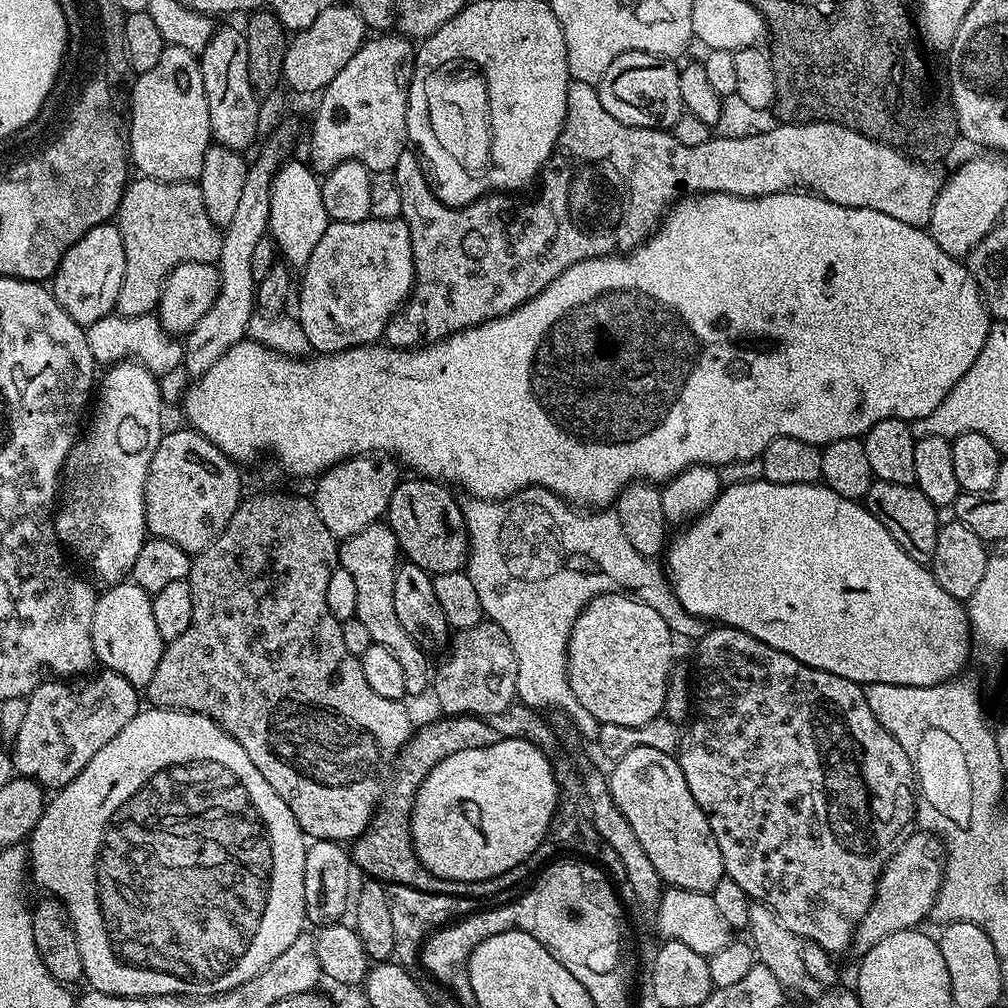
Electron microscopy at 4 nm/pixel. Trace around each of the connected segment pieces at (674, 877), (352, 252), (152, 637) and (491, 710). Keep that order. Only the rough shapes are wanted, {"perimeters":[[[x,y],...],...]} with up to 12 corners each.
{"perimeters":[[[638,746],[609,793],[665,885],[724,877],[680,761]],[[402,218],[329,223],[298,280],[317,353],[381,339],[416,282]],[[131,582],[96,597],[97,661],[147,689],[166,647],[152,596]],[[502,626],[451,637],[430,688],[443,715],[487,718],[517,699]]]}

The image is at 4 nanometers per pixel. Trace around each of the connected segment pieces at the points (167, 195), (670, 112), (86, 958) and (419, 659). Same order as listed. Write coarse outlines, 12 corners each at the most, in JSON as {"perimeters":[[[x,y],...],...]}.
{"perimeters":[[[136,178],[114,217],[115,311],[150,316],[168,275],[216,264],[224,233],[199,183]],[[614,58],[598,85],[626,126],[672,129],[686,111],[680,68]],[[145,707],[30,876],[91,991],[213,996],[305,931],[305,834]],[[384,522],[347,537],[339,567],[355,616],[402,666],[406,693],[429,691],[429,653],[394,611],[400,544]]]}

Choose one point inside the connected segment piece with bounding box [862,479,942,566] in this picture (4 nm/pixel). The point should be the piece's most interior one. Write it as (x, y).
(912, 520)

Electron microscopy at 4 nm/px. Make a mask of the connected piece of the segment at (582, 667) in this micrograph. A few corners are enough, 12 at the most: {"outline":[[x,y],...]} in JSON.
{"outline":[[594,597],[568,681],[601,724],[664,710],[674,633],[654,606]]}

